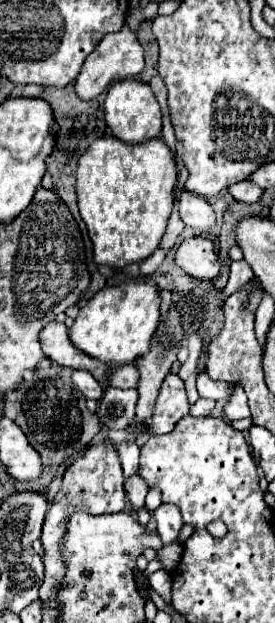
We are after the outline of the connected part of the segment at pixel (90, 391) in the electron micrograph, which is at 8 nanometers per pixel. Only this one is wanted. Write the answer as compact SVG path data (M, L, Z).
M73 371L73 383L79 387L79 391L87 399L101 399L103 397L103 387L95 381L95 377L89 371Z

